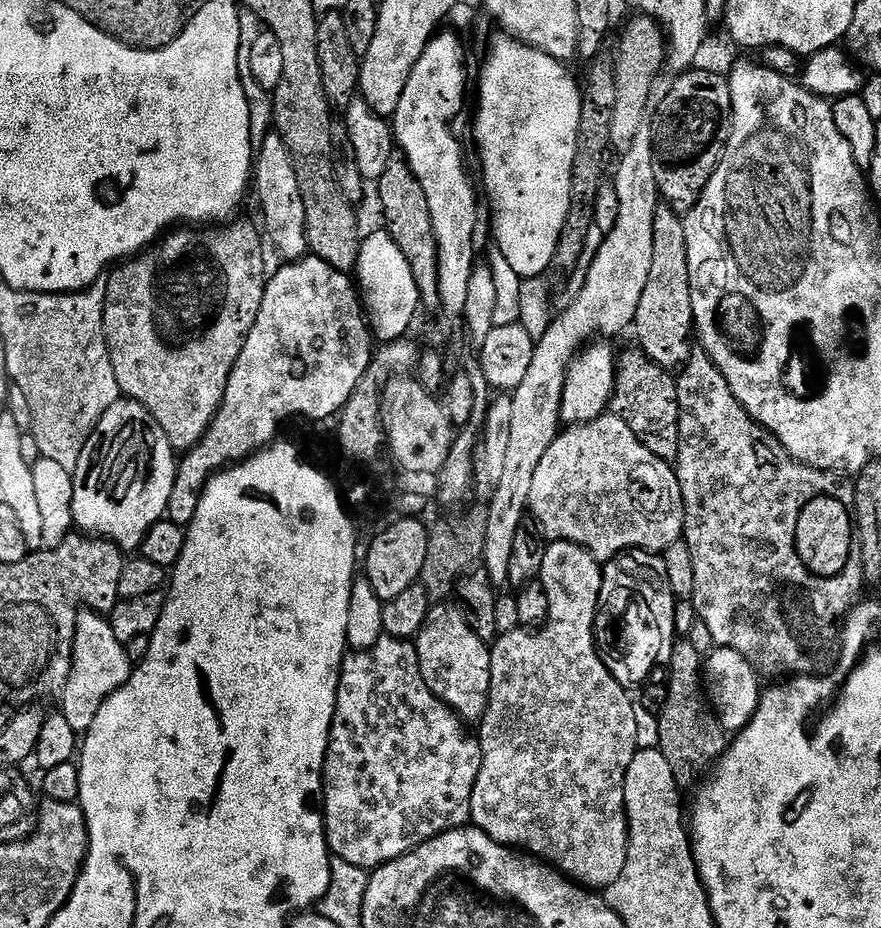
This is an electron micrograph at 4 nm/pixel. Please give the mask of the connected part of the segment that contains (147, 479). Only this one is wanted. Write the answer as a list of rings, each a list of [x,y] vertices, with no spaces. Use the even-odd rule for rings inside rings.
[[[121,398],[98,422],[72,473],[72,522],[81,533],[109,539],[124,552],[137,551],[150,526],[167,515],[171,491],[176,477],[176,450],[170,446],[165,431],[154,421],[145,407]]]

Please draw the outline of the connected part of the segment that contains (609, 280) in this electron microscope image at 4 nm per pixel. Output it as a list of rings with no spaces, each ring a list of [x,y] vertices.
[[[651,131],[639,132],[634,138],[634,146],[619,157],[614,168],[614,183],[618,190],[618,222],[614,222],[614,230],[606,233],[572,305],[557,320],[555,317],[546,334],[535,341],[526,378],[511,393],[510,443],[502,478],[491,489],[492,500],[487,501],[486,546],[482,557],[482,568],[496,586],[508,584],[514,534],[518,534],[520,525],[526,520],[530,485],[546,450],[550,450],[561,429],[564,382],[568,369],[577,359],[576,351],[595,336],[616,336],[627,328],[629,331],[636,323],[638,301],[642,299],[642,290],[646,290],[650,261],[654,259],[654,214],[662,203],[654,178]]]

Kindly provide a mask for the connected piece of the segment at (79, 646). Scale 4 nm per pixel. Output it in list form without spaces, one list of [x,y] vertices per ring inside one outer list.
[[[80,610],[76,614],[76,633],[72,647],[72,669],[62,693],[62,711],[66,722],[74,726],[78,734],[86,734],[102,710],[102,702],[110,698],[130,678],[134,663],[127,656],[125,644],[114,638],[112,621],[107,615],[89,610]]]

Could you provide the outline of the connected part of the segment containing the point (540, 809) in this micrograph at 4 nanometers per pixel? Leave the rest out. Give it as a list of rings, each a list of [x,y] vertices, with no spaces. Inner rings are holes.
[[[554,540],[545,547],[539,583],[543,584],[548,595],[547,620],[539,630],[529,630],[521,626],[512,633],[501,635],[490,648],[492,657],[490,658],[488,709],[484,712],[483,720],[478,724],[480,728],[478,738],[484,758],[472,795],[471,823],[475,827],[480,828],[490,838],[494,838],[494,842],[507,844],[513,850],[523,850],[535,859],[547,862],[557,872],[589,890],[607,890],[611,884],[618,882],[618,874],[622,874],[622,866],[626,866],[628,811],[624,805],[624,787],[626,786],[626,770],[630,770],[630,762],[638,751],[636,704],[628,697],[629,689],[612,677],[596,646],[596,608],[600,604],[603,581],[604,570],[601,561],[590,555],[582,546],[565,540]]]

